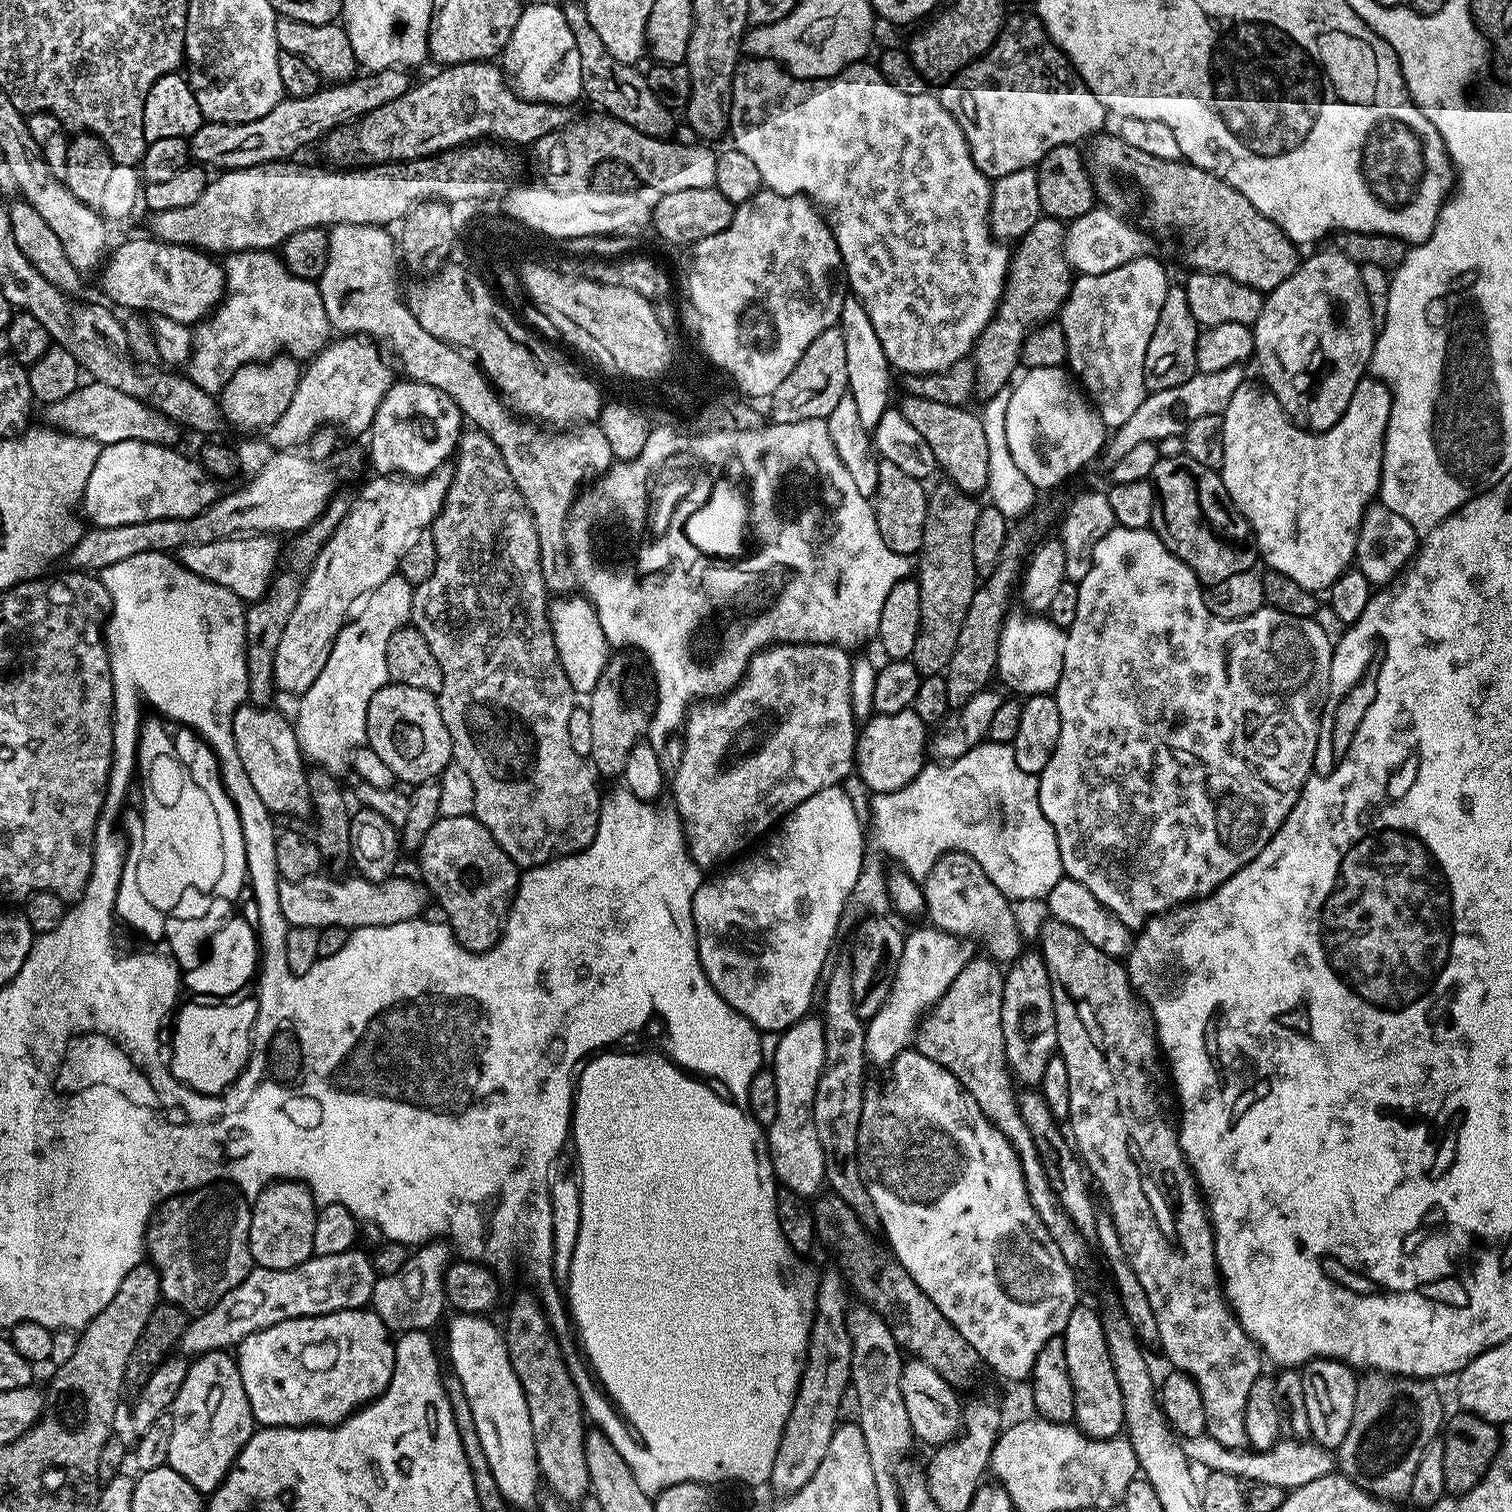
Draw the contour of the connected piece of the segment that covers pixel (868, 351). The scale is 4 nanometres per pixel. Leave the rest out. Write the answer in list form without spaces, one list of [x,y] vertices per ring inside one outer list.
[[[853,296],[845,297],[838,327],[843,334],[846,347],[848,394],[857,403],[858,418],[861,419],[862,426],[870,432],[876,428],[882,414],[889,409],[892,367],[859,299]]]

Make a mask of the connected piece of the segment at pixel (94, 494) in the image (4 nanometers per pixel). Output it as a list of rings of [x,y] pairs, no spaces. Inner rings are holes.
[[[114,442],[105,444],[98,454],[98,462],[94,462],[94,470],[90,470],[90,478],[86,482],[82,512],[87,523],[98,528],[113,528],[137,524],[147,520],[188,520],[206,510],[218,498],[217,481],[209,476],[195,459],[187,460],[177,449],[150,442]]]

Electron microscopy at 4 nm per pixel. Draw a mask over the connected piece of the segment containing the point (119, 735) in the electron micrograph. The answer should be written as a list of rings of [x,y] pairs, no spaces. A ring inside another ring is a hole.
[[[143,552],[134,554],[134,558],[122,558],[122,562],[106,566],[98,578],[106,586],[112,599],[112,615],[108,617],[106,625],[106,647],[112,675],[112,765],[108,775],[108,789],[104,792],[102,819],[96,824],[97,841],[112,840],[112,820],[116,820],[120,796],[124,796],[124,787],[132,773],[132,740],[136,740],[134,685],[140,684],[140,688],[144,688],[144,692],[148,692],[148,696],[152,696],[152,700],[156,700],[156,704],[164,708],[164,712],[172,712],[172,716],[180,716],[180,720],[192,720],[192,724],[200,724],[200,728],[204,728],[204,732],[212,736],[212,741],[217,746],[224,746],[224,753],[228,760],[233,762],[232,772],[238,779],[241,799],[245,801],[242,814],[249,847],[254,853],[262,850],[275,851],[278,828],[272,825],[273,813],[269,812],[262,798],[258,798],[250,778],[246,778],[246,770],[242,766],[242,758],[238,758],[232,733],[234,714],[246,700],[245,601],[226,586],[203,580],[198,574],[184,568],[167,552]]]

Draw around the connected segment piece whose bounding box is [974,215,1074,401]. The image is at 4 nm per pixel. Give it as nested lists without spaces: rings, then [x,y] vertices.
[[[1041,215],[1038,222],[1034,222],[1034,226],[1030,226],[1030,230],[1026,230],[1026,234],[1021,236],[1019,240],[1015,241],[1014,247],[1010,252],[1010,259],[1008,262],[1008,276],[1004,279],[1004,292],[1000,295],[1000,306],[996,309],[995,314],[992,316],[990,323],[982,330],[982,334],[976,340],[976,347],[974,349],[974,363],[976,365],[976,391],[975,395],[981,401],[994,398],[994,394],[1005,391],[1009,387],[1010,381],[1017,375],[1016,368],[1020,364],[1020,347],[1024,344],[1024,339],[1029,334],[1031,329],[1038,327],[1040,324],[1047,324],[1055,321],[1060,314],[1060,307],[1063,306],[1064,300],[1070,294],[1072,289],[1072,281],[1074,279],[1074,269],[1068,264],[1068,259],[1064,257],[1064,233],[1066,231],[1065,221],[1055,220],[1052,216]]]

